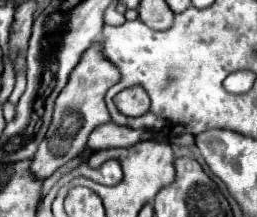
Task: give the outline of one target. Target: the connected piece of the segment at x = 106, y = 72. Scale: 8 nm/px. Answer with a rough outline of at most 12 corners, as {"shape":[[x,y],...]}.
{"shape":[[88,49],[56,99],[30,171],[50,177],[110,123],[120,71]]}

